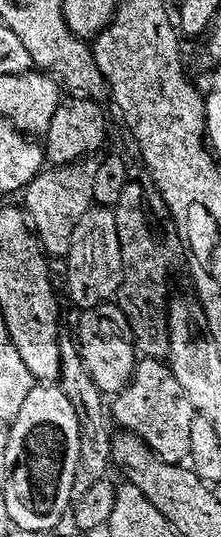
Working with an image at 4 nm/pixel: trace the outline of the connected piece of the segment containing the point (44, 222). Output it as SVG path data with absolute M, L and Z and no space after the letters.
M94 160L68 162L65 166L51 165L40 171L27 184L21 195L21 205L24 207L30 229L34 231L34 237L47 255L64 256L68 252L72 244L72 232L76 232L80 216L84 216L86 211L91 209L92 176L96 176L97 171L98 162Z

